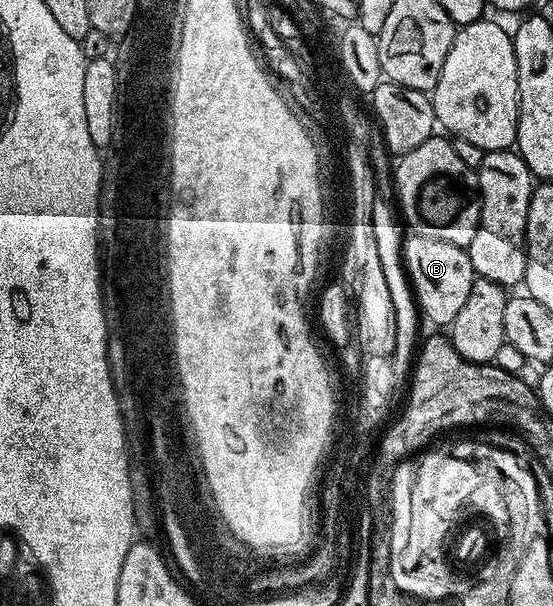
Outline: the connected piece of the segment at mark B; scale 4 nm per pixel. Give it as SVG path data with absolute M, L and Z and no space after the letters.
M417 235L407 236L404 241L404 268L416 298L421 316L434 325L449 327L460 315L460 307L468 300L468 291L476 276L469 252L452 243L440 243L440 239L428 239Z

